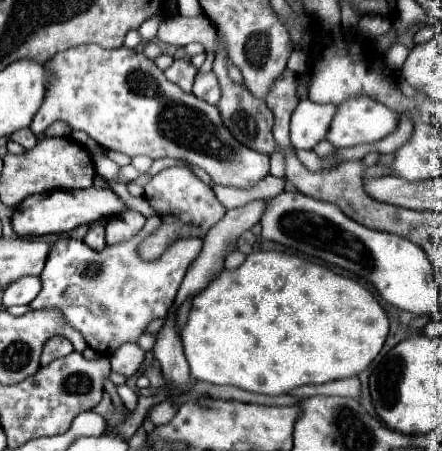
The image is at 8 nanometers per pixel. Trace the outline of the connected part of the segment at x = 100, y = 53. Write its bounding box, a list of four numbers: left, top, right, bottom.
[30,45,270,189]

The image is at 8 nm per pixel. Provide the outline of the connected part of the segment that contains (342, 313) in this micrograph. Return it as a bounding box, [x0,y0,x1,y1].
[182,251,390,395]

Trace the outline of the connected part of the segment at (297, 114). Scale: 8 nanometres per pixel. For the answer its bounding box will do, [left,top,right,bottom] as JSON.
[290,99,338,149]

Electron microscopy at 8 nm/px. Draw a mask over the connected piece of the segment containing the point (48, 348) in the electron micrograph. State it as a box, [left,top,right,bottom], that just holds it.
[42,337,74,365]

